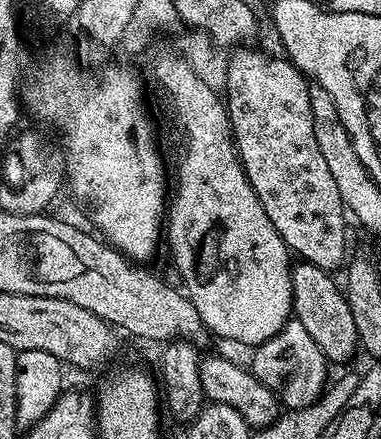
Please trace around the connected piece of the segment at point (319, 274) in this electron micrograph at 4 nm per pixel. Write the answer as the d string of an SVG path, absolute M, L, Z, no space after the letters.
M299 260L290 270L292 279L293 320L304 323L308 335L316 342L316 347L326 357L327 362L346 361L360 346L356 335L356 323L352 319L352 310L348 307L345 292L333 281L327 270L312 263Z

